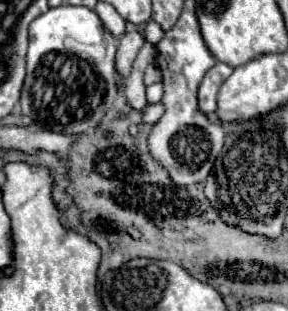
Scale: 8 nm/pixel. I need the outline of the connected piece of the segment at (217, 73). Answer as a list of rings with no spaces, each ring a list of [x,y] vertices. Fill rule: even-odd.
[[[217,61],[207,75],[201,81],[199,87],[199,107],[203,113],[215,113],[217,109],[217,91],[223,85],[223,81],[233,73],[233,67],[229,67],[227,63]]]

